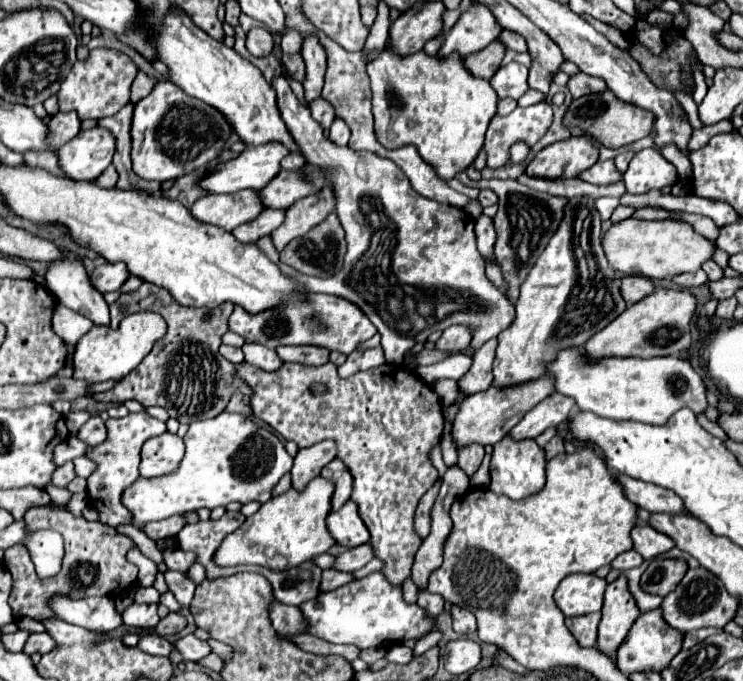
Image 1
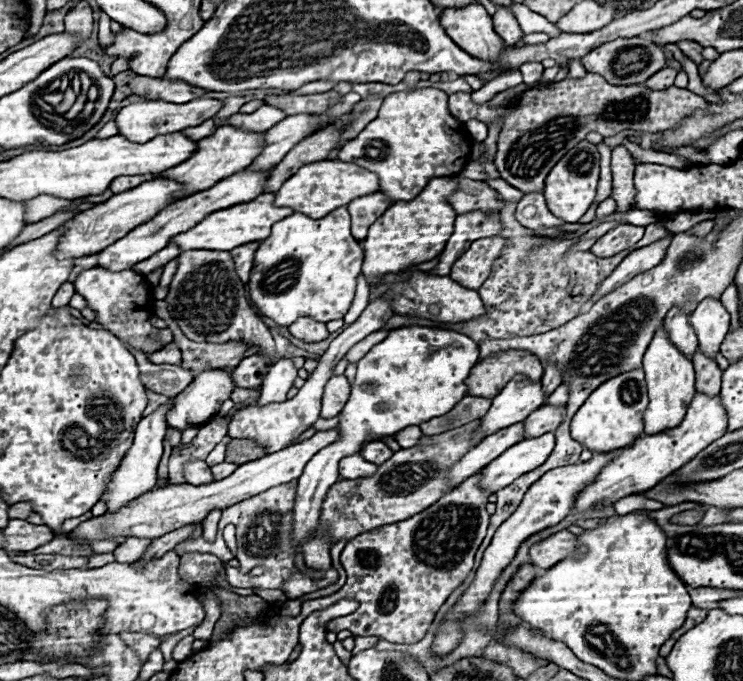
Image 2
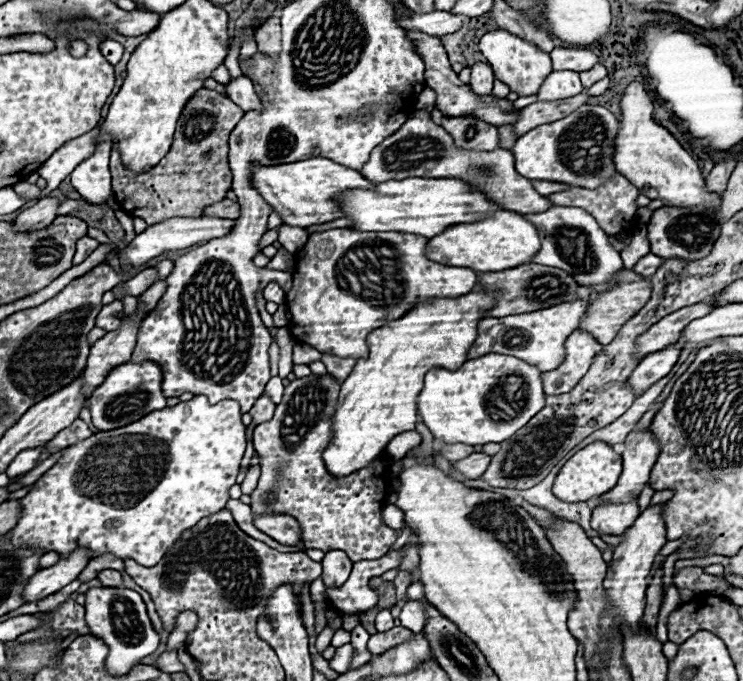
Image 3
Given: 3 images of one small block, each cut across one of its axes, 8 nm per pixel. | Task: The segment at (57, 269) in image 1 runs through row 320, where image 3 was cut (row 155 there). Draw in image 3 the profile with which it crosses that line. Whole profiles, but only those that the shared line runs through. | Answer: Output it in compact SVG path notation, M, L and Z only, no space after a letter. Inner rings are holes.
M98 136L96 152L84 162L80 162L70 174L76 192L80 192L80 196L94 206L108 206L108 198L112 196L108 158L110 158L108 136Z

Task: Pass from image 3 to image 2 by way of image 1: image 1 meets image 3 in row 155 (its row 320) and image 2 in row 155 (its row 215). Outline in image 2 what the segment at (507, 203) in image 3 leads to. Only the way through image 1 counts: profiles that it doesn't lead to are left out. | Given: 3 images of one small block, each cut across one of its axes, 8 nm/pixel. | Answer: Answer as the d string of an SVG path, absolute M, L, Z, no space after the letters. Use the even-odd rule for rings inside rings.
M436 88L396 92L384 98L380 114L350 142L346 142L338 160L358 164L378 172L380 192L392 202L412 200L436 176L456 176L468 162L468 130L448 112L448 94Z

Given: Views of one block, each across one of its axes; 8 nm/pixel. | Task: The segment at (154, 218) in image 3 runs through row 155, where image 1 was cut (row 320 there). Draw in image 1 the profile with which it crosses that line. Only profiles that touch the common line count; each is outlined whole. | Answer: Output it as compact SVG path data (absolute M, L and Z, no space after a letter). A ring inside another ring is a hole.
M144 282L136 292L122 294L114 304L110 304L110 326L116 328L122 316L128 316L136 310L140 310L138 302L146 296L154 296L154 304L150 304L148 310L158 312L168 322L168 332L164 338L160 338L158 352L154 350L144 358L144 362L134 368L126 378L122 378L112 390L92 395L98 402L126 402L126 400L138 400L144 406L162 406L170 412L170 416L176 416L180 422L190 422L202 414L210 412L210 418L224 412L234 392L242 392L250 396L250 388L246 382L240 382L240 378L234 374L234 364L228 362L218 354L220 338L228 332L228 318L234 310L234 304L224 302L216 310L206 308L188 308L180 306L166 288Z

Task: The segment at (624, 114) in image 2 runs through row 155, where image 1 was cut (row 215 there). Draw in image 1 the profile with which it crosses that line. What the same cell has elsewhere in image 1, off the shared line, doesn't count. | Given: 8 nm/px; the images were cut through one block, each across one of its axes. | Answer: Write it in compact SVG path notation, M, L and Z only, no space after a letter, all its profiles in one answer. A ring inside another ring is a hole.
M492 180L488 184L500 198L500 204L498 204L500 208L498 208L498 214L494 216L494 226L496 226L496 234L498 234L496 244L494 244L494 254L496 254L500 270L502 270L502 276L508 284L504 294L512 304L516 304L520 286L526 280L526 276L530 274L530 268L538 260L540 252L546 248L546 242L558 230L558 226L564 218L564 206L568 204L568 200L546 194L546 192L530 190L528 186L518 184L516 180Z

